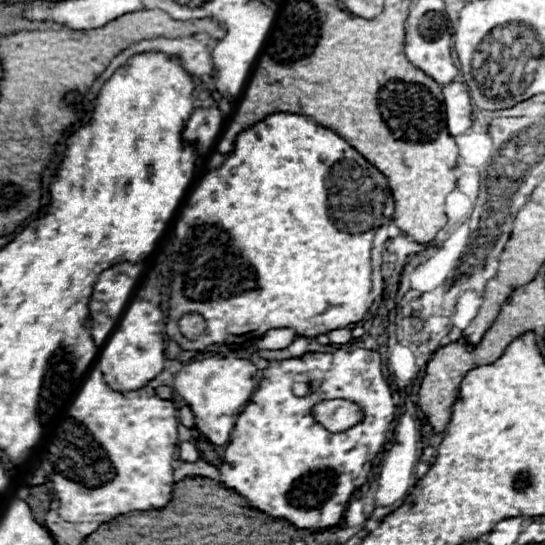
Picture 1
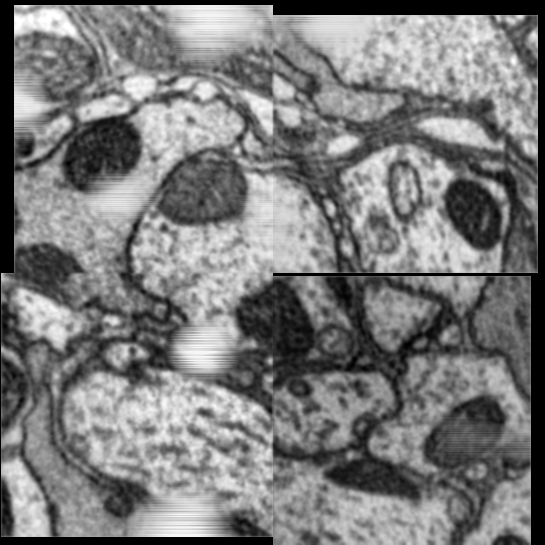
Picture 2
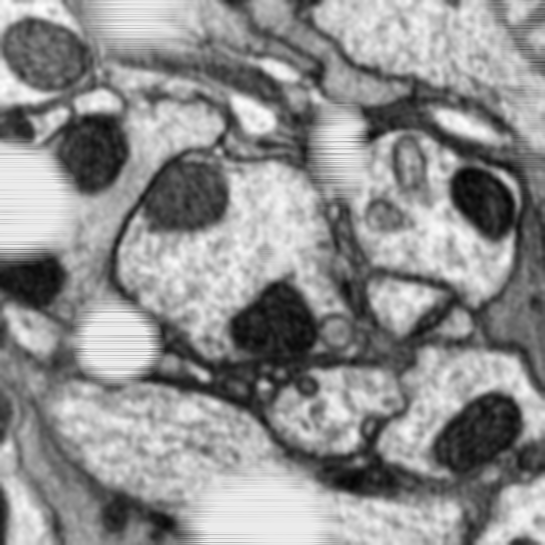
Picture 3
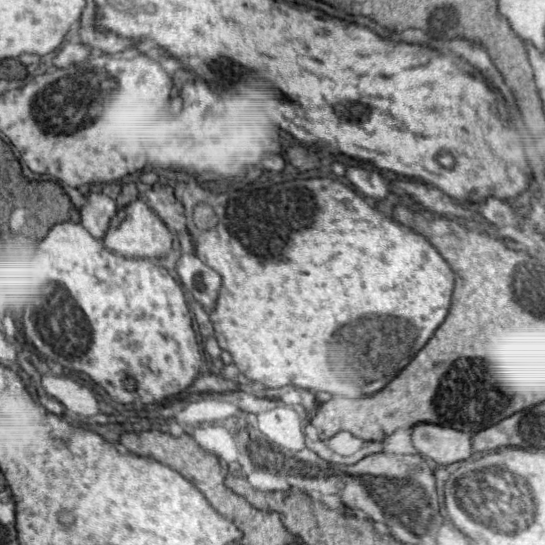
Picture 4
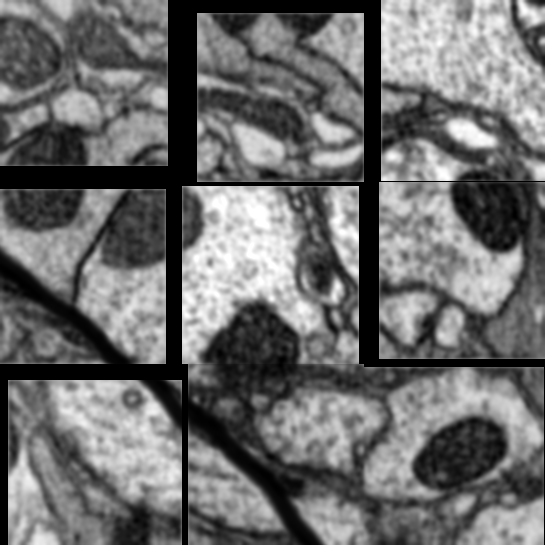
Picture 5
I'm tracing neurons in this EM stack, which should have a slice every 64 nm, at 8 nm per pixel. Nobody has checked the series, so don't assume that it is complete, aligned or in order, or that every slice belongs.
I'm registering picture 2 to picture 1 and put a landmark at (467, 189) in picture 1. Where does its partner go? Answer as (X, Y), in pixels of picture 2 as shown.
(188, 83)

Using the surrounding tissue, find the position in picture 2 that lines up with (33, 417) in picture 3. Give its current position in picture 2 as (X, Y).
(43, 405)

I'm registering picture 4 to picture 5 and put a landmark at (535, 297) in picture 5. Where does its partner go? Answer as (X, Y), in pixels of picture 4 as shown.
(21, 233)

